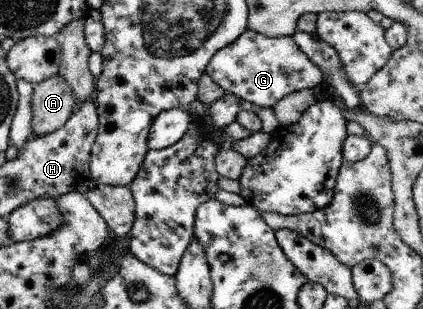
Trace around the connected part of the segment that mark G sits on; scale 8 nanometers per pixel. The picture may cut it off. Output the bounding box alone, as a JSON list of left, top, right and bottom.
[206,29,325,109]

